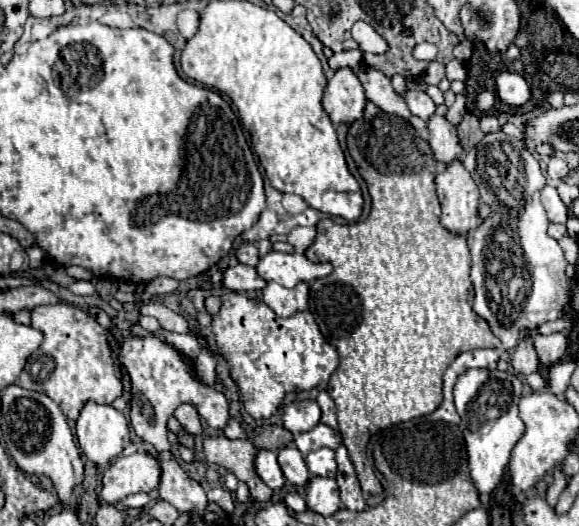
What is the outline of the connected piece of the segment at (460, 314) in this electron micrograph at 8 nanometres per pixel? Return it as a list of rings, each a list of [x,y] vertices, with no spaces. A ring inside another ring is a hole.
[[[367,101],[365,105],[365,113],[361,119],[357,119],[355,123],[349,125],[349,131],[347,131],[347,149],[359,169],[359,175],[365,179],[367,183],[367,189],[369,189],[369,195],[371,195],[371,213],[364,221],[351,222],[345,224],[335,223],[332,219],[321,219],[317,223],[317,237],[313,241],[311,247],[307,247],[305,255],[309,261],[329,261],[333,265],[333,271],[327,275],[327,277],[321,277],[321,279],[315,279],[311,283],[311,301],[309,301],[309,311],[315,315],[315,321],[319,325],[319,331],[323,333],[323,337],[337,349],[339,353],[339,367],[337,371],[329,377],[329,383],[327,383],[327,393],[331,395],[331,399],[335,401],[337,405],[337,421],[339,421],[339,433],[343,437],[343,445],[347,447],[349,451],[349,459],[355,467],[355,473],[357,473],[357,479],[359,479],[359,485],[365,493],[381,493],[383,487],[379,483],[379,479],[369,471],[365,471],[365,459],[363,459],[363,453],[365,453],[365,447],[367,447],[367,441],[373,433],[377,433],[379,429],[385,429],[385,427],[391,427],[391,425],[397,425],[397,423],[403,423],[403,421],[409,421],[409,419],[415,419],[415,417],[423,417],[431,411],[435,411],[443,399],[443,393],[441,393],[441,377],[445,373],[445,369],[449,367],[449,363],[463,351],[471,351],[471,349],[479,349],[479,347],[501,347],[501,341],[491,333],[489,325],[485,319],[479,319],[479,315],[475,315],[473,311],[473,297],[475,297],[475,291],[473,291],[473,283],[469,279],[469,269],[471,269],[471,255],[469,255],[469,249],[467,249],[467,241],[465,237],[459,237],[459,235],[451,235],[449,231],[443,231],[443,227],[439,227],[439,201],[437,201],[437,195],[435,195],[435,175],[437,175],[437,161],[435,161],[435,155],[429,147],[429,143],[425,139],[419,137],[419,133],[413,129],[413,125],[397,115],[389,115],[385,111],[381,111],[375,103]]]

